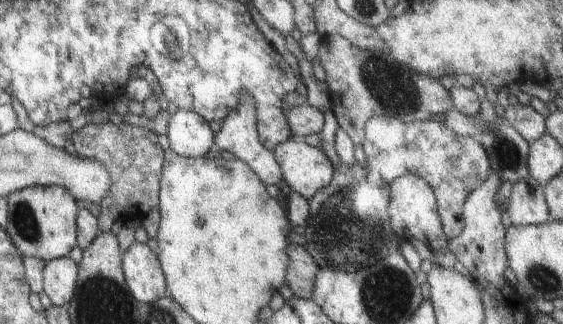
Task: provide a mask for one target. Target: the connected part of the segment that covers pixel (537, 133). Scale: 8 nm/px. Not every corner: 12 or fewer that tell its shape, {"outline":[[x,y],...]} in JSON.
{"outline":[[515,99],[503,118],[532,143],[546,132],[544,117]]}

